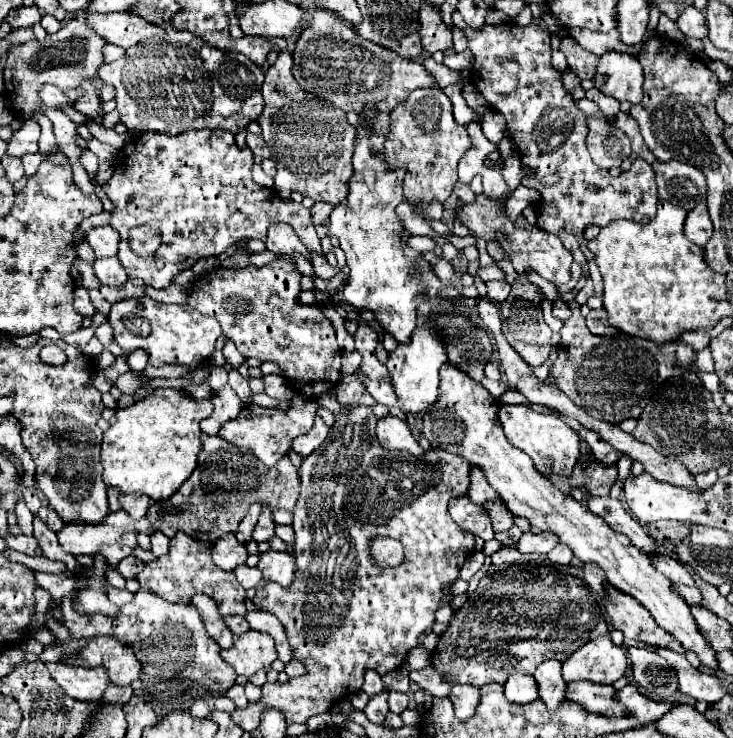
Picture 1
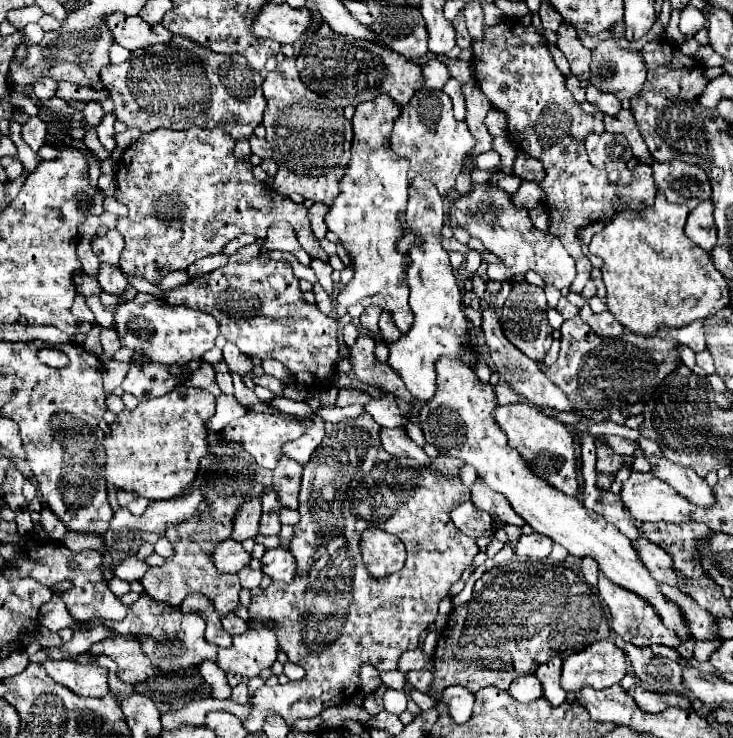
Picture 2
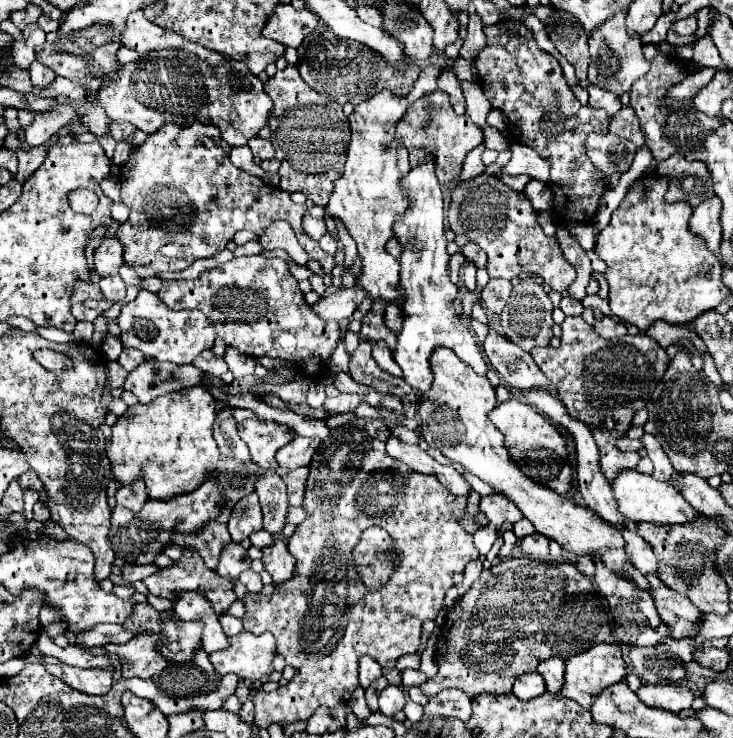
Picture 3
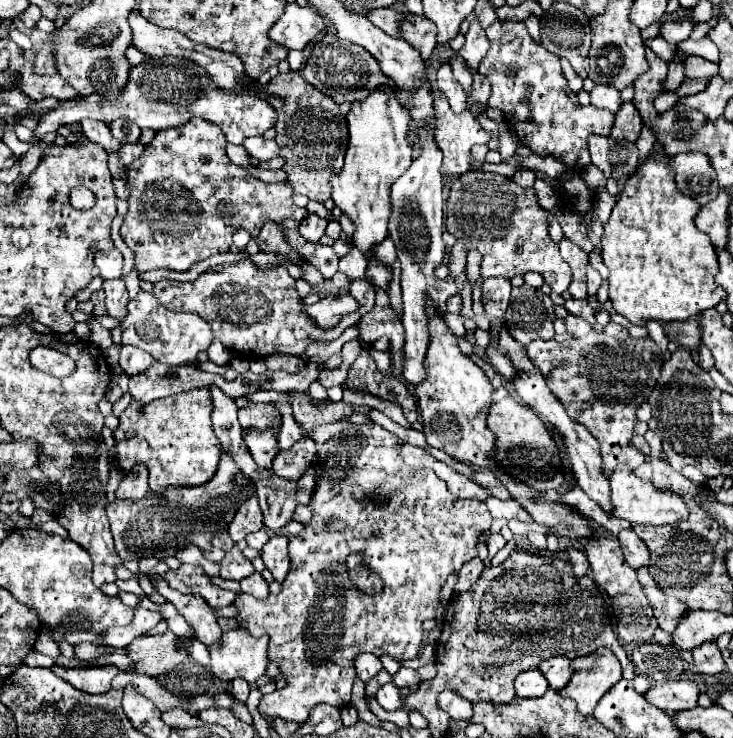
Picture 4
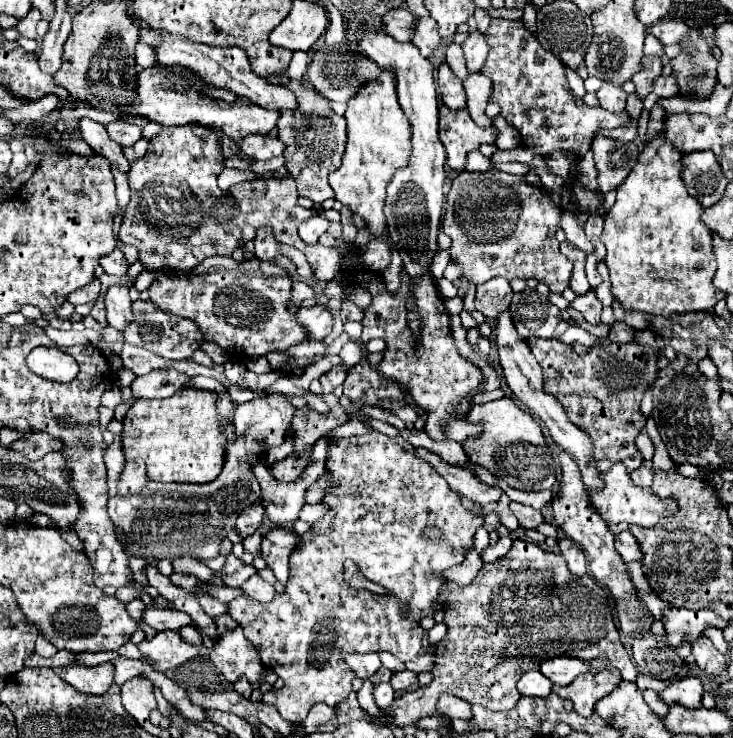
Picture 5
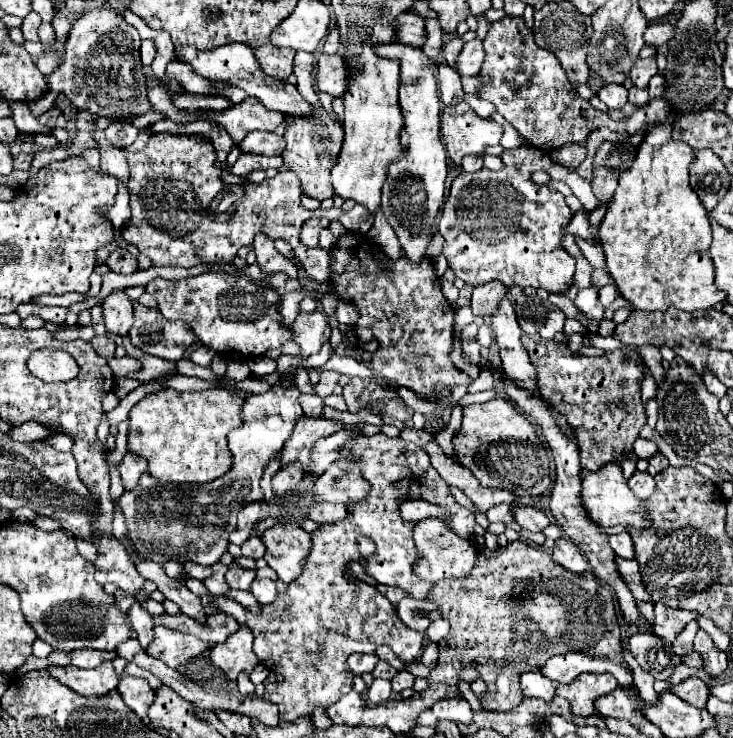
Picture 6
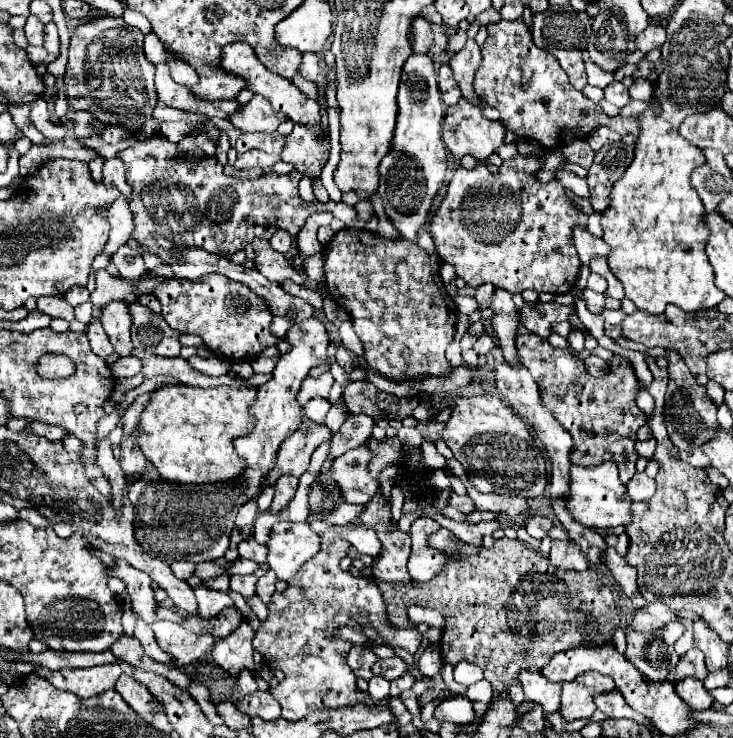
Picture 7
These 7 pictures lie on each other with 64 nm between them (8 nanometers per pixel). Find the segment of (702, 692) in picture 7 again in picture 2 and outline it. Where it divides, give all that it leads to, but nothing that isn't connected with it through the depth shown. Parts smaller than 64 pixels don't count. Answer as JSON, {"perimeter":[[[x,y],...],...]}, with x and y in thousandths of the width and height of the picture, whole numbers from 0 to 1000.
{"perimeter":[[[873,927],[857,932],[857,943],[862,943],[868,949],[868,957],[876,965],[884,965],[884,967],[906,965],[914,957],[925,957],[925,959],[941,957],[939,946],[933,946],[933,943],[925,943],[925,940],[917,940],[917,938],[911,938],[911,940],[892,940],[892,938],[879,935]]]}

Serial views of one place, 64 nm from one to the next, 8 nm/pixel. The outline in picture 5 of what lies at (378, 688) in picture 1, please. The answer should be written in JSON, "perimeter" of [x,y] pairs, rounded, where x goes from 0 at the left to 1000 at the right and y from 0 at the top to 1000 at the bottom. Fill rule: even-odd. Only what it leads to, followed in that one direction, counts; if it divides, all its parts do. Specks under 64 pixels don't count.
{"perimeter":[[[477,886],[477,889],[475,889],[475,897],[480,900],[483,911],[486,911],[488,919],[494,919],[494,921],[505,919],[505,913],[518,905],[516,886]],[[510,894],[513,894],[513,900],[510,900]]]}

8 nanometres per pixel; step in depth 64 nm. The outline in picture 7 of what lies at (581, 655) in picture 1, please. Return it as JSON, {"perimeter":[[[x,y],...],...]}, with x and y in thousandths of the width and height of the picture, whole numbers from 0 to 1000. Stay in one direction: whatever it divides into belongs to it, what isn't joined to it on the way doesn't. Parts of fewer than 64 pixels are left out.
{"perimeter":[[[802,911],[780,924],[767,927],[767,970],[772,976],[805,973],[813,962],[810,943],[816,938],[838,935],[838,921],[832,916],[821,916],[816,911]]]}

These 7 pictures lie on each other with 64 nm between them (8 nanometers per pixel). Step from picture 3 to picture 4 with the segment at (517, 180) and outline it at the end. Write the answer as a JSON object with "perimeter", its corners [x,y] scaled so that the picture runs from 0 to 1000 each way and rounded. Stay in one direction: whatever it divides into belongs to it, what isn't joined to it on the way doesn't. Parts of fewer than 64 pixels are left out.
{"perimeter":[[[709,230],[709,233],[704,233],[704,236],[698,238],[698,244],[701,244],[707,252],[712,252],[712,255],[726,255],[731,238],[729,238],[723,230]]]}

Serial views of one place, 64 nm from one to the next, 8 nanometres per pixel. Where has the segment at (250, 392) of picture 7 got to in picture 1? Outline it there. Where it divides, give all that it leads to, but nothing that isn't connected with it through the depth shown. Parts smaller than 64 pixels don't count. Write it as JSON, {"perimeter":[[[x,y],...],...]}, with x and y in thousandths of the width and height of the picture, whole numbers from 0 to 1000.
{"perimeter":[[[218,526],[210,528],[196,542],[186,542],[177,553],[161,553],[156,564],[150,566],[150,577],[142,585],[139,593],[139,650],[145,659],[161,659],[169,669],[186,667],[199,669],[210,678],[226,678],[232,675],[251,650],[259,648],[259,642],[267,634],[267,621],[273,612],[273,569],[284,566],[289,561],[292,550],[286,542],[265,545],[251,531],[243,531],[237,526]]]}

